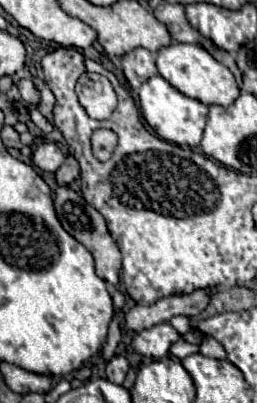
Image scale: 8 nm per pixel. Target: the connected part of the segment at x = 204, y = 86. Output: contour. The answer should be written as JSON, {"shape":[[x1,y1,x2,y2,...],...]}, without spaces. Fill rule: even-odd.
{"shape":[[173,42,169,46,163,46,157,52,157,70,159,74,179,92,183,92,185,96,191,96,207,106,211,104,219,104,219,106,229,106,235,102,235,98,239,96,239,86,233,78,233,74,229,72,227,66,219,64,203,46,199,44,181,44,181,42]]}

